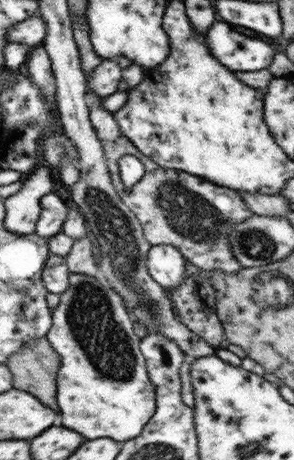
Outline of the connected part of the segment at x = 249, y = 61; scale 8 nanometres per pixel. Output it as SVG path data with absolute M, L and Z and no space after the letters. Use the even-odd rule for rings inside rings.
M218 19L206 31L209 52L230 71L260 71L270 67L277 52L272 43L246 37Z

